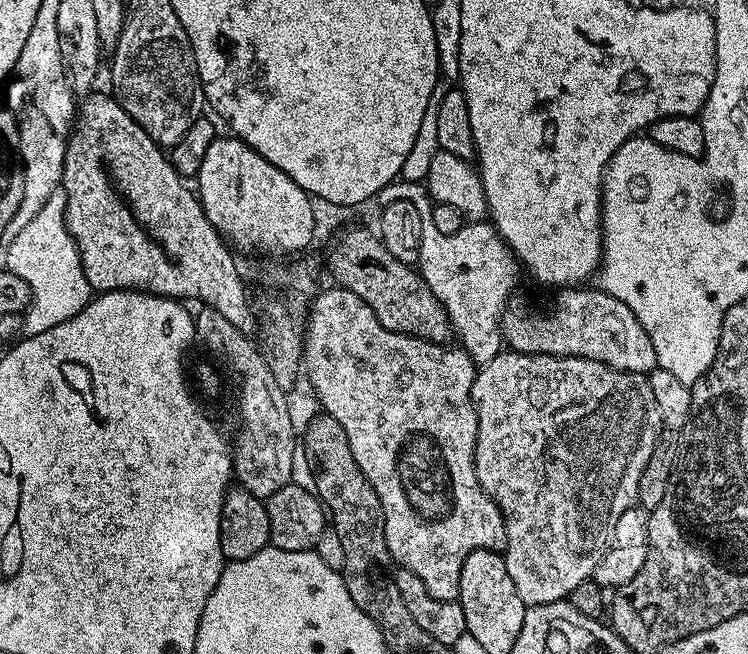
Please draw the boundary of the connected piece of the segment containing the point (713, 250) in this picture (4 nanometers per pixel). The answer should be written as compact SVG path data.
M633 138L627 140L622 147L612 156L612 161L604 169L604 186L602 189L602 259L598 269L598 288L606 295L612 295L634 312L638 321L641 322L650 341L653 342L654 354L657 356L657 365L670 370L678 382L689 386L695 384L702 374L714 362L718 342L720 341L720 327L724 315L720 308L730 306L722 300L720 294L720 228L716 222L714 212L702 212L702 200L698 192L698 159L686 157L682 153L676 153L664 145L649 138Z

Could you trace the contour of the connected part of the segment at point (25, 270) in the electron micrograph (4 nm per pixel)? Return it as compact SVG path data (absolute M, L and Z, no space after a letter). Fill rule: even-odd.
M49 202L42 206L42 210L38 211L37 217L27 221L21 227L24 229L13 238L12 245L8 248L7 271L18 274L18 278L22 278L28 283L31 296L30 303L22 316L22 319L24 319L24 330L22 330L24 336L42 334L42 330L50 330L54 326L74 318L74 314L83 310L94 296L94 289L88 283L84 273L84 264L80 260L80 249L77 248L72 235L68 233L68 225L64 218L65 205L56 203Z

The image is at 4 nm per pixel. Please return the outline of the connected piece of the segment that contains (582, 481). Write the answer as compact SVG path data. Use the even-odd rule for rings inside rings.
M502 350L489 364L483 365L483 367L477 371L476 380L472 383L472 398L476 405L476 421L478 422L478 430L476 431L476 477L480 479L480 485L483 486L485 492L495 500L496 504L500 507L500 511L504 513L504 518L508 526L508 546L503 553L503 558L506 566L509 568L510 578L513 579L518 594L521 595L525 604L528 606L533 604L549 604L555 600L568 600L569 597L571 597L574 586L578 586L582 582L592 579L598 562L602 562L602 558L605 554L612 549L612 541L616 539L614 526L618 526L618 517L622 514L626 514L626 510L630 510L638 501L638 482L642 478L642 470L646 470L646 462L650 462L650 453L654 451L654 442L662 431L660 415L658 414L658 402L654 402L654 390L650 390L650 382L648 381L647 375L612 369L609 365L604 365L602 362L598 361L592 361L590 358L586 357L532 355L530 353L518 352L515 350Z

